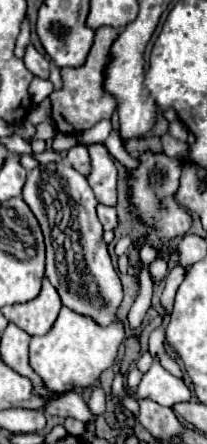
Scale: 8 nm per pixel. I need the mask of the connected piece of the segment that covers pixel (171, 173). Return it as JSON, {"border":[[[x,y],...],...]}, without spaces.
{"border":[[[143,151],[137,157],[137,167],[127,169],[127,193],[129,193],[129,209],[137,213],[135,221],[139,225],[145,225],[151,229],[151,233],[157,235],[161,241],[161,247],[155,245],[157,249],[157,259],[149,263],[149,275],[153,283],[159,283],[165,279],[167,273],[167,263],[171,255],[169,241],[173,241],[179,235],[185,235],[191,229],[191,215],[183,205],[175,199],[177,189],[179,189],[179,175],[181,175],[181,161],[167,157],[165,153],[155,153],[155,151]]]}

